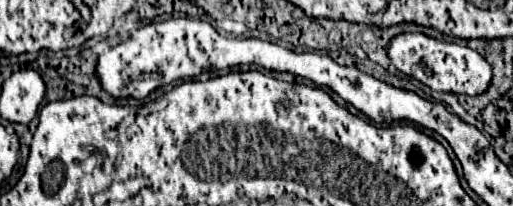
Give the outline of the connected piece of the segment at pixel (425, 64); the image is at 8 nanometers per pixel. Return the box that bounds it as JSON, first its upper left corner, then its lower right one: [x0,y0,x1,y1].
[388,33,492,95]

